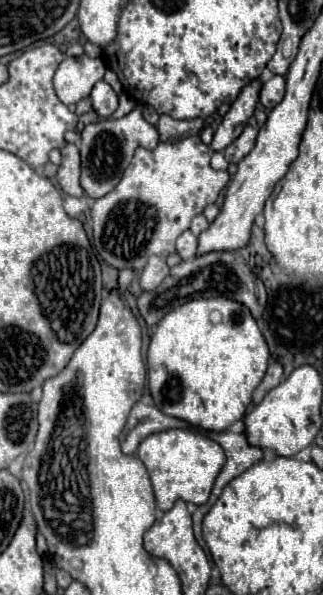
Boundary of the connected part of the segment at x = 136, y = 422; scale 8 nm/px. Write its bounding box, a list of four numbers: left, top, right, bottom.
[120,401,188,455]

